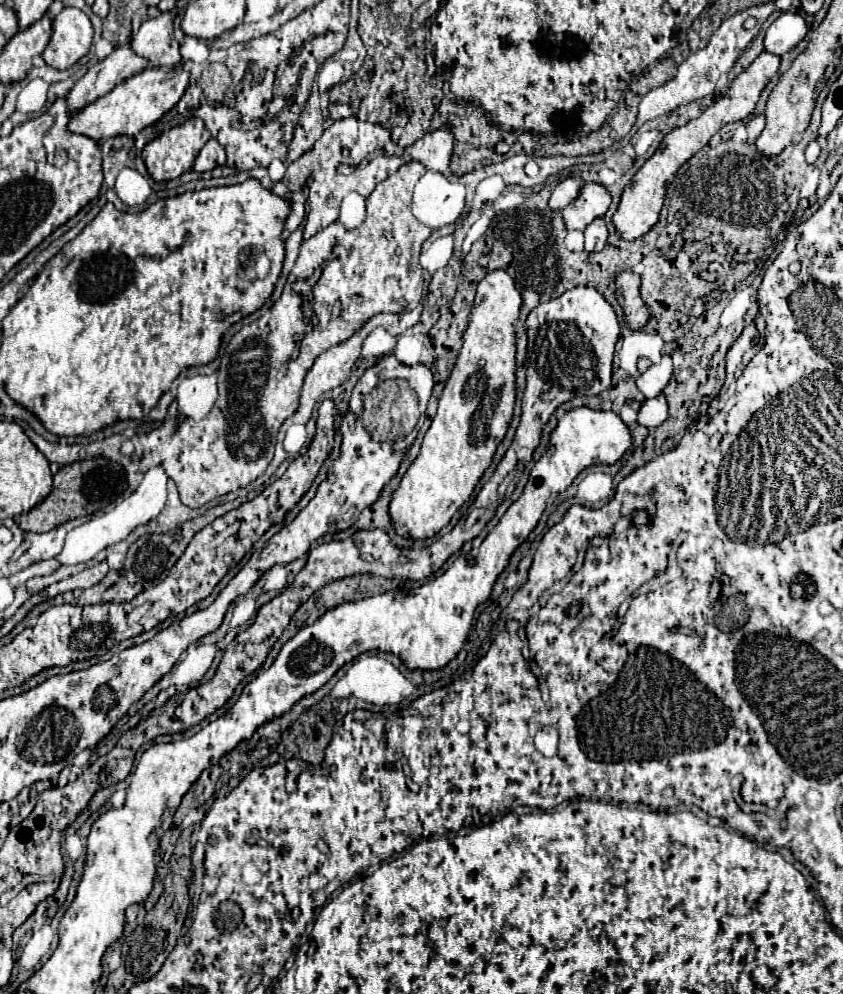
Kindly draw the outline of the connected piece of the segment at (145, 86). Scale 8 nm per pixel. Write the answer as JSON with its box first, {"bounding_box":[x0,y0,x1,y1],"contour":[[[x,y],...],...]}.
{"bounding_box":[69,69,191,139],"contour":[[[145,69],[137,75],[131,75],[123,83],[119,83],[113,91],[103,95],[101,99],[95,99],[93,103],[87,103],[81,111],[75,111],[69,119],[69,131],[87,135],[91,139],[107,139],[107,137],[117,137],[117,135],[129,135],[133,137],[139,133],[143,127],[153,125],[159,121],[185,93],[189,87],[191,77],[183,69]]]}

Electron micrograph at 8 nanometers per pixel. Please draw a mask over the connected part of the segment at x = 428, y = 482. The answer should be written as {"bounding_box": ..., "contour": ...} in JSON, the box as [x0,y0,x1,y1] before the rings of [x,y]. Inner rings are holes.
{"bounding_box":[389,271,521,539],"contour":[[[491,271],[477,287],[463,345],[439,397],[437,415],[427,429],[421,451],[391,495],[389,515],[397,535],[427,539],[439,533],[455,511],[471,497],[477,481],[491,465],[515,405],[515,323],[521,293],[503,271]]]}

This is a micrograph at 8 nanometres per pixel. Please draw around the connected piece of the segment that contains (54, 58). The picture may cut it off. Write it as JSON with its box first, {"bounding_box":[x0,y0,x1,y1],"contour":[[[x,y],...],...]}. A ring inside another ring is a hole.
{"bounding_box":[43,7,93,69],"contour":[[[65,7],[53,19],[53,35],[43,51],[43,59],[53,69],[69,69],[89,53],[93,41],[93,25],[89,17],[75,7]]]}

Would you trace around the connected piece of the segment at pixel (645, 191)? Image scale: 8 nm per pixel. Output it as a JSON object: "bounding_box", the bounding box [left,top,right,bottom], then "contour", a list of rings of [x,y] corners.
{"bounding_box":[613,51,779,241],"contour":[[[763,51],[739,77],[735,77],[735,81],[731,83],[729,91],[717,99],[715,105],[707,107],[703,111],[703,115],[699,115],[697,119],[691,119],[687,125],[673,129],[671,133],[667,133],[659,145],[659,149],[645,161],[645,165],[633,175],[631,183],[623,189],[619,207],[613,215],[613,225],[615,231],[621,239],[625,241],[633,241],[641,235],[645,235],[659,219],[659,211],[663,207],[663,197],[667,191],[669,181],[673,179],[673,175],[677,173],[677,169],[691,159],[701,147],[705,147],[709,143],[709,139],[725,125],[741,121],[745,117],[749,117],[757,105],[759,93],[763,91],[763,87],[771,81],[771,77],[779,71],[779,57],[771,55],[767,51]]]}

